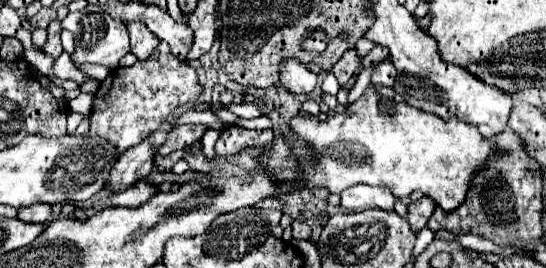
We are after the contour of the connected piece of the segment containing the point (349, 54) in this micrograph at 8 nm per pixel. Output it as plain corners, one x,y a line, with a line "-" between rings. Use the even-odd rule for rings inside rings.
350,49
350,51
346,51
346,55
332,67
332,73
336,75
336,79
338,79
338,83
340,85
346,85
348,83
348,79
350,79
350,75
356,71
356,67
358,67
358,55
356,55
356,49

